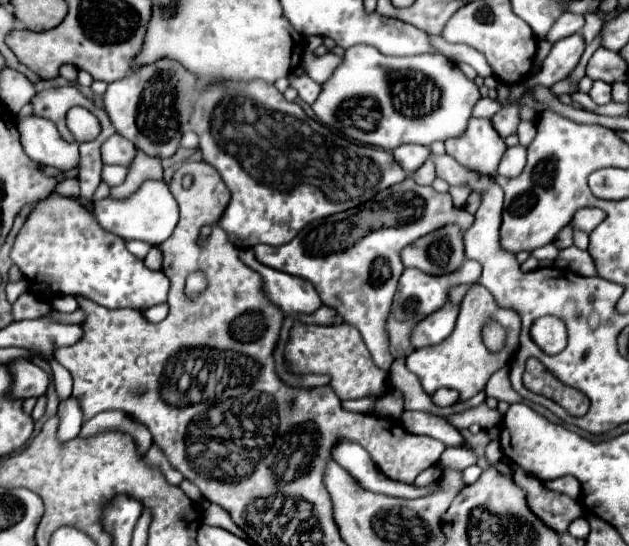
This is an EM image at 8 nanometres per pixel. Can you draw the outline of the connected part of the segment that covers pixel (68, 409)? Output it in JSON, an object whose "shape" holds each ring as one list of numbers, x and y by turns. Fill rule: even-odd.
{"shape":[[67,397,61,401,61,405,59,405,61,423,59,423,59,431,57,431,59,441,69,441,79,435,79,431,83,427,81,417,83,417,83,409,81,409,77,397]]}

